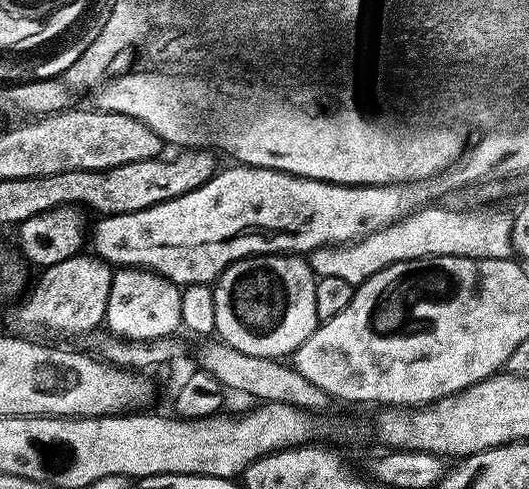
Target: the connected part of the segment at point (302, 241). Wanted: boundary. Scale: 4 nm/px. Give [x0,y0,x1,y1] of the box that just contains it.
[92,164,418,288]

